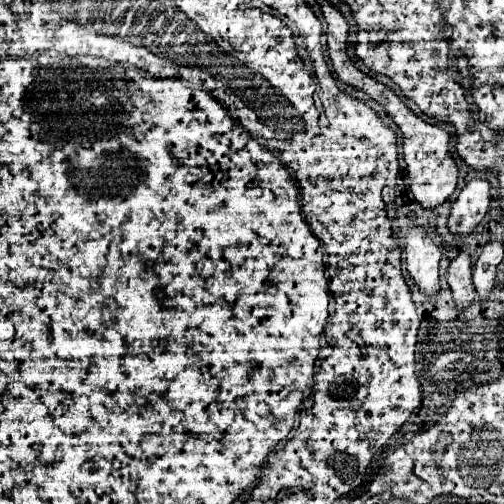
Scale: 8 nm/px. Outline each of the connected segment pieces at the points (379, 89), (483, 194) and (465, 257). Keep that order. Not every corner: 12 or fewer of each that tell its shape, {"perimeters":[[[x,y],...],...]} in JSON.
{"perimeters":[[[348,41],[328,55],[340,81],[378,99],[402,129],[410,191],[424,209],[458,181],[450,133],[422,121],[384,83],[354,67]],[[470,179],[452,203],[450,233],[468,235],[484,219],[490,183]],[[466,251],[452,259],[446,281],[458,309],[478,299]]]}

